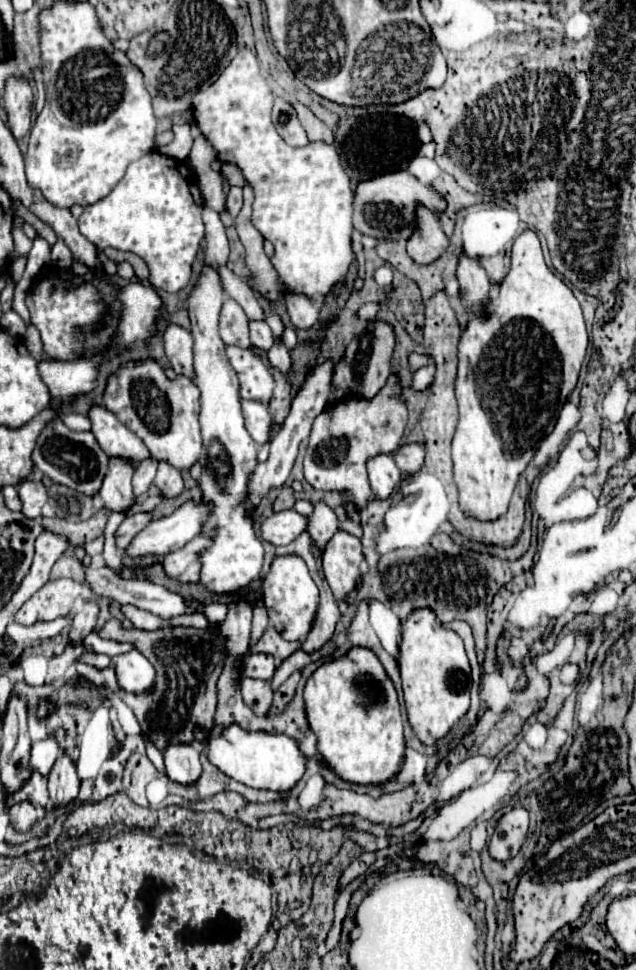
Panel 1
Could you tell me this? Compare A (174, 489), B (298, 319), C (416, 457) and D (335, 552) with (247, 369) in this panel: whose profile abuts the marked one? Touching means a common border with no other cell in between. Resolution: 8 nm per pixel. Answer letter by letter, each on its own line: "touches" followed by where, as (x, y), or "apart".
A: apart
B: apart
C: apart
D: apart

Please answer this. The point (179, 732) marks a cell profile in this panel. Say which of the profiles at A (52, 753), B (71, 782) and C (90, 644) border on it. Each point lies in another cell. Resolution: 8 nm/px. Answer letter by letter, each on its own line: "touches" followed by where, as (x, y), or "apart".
A: apart
B: apart
C: touches (115, 640)

